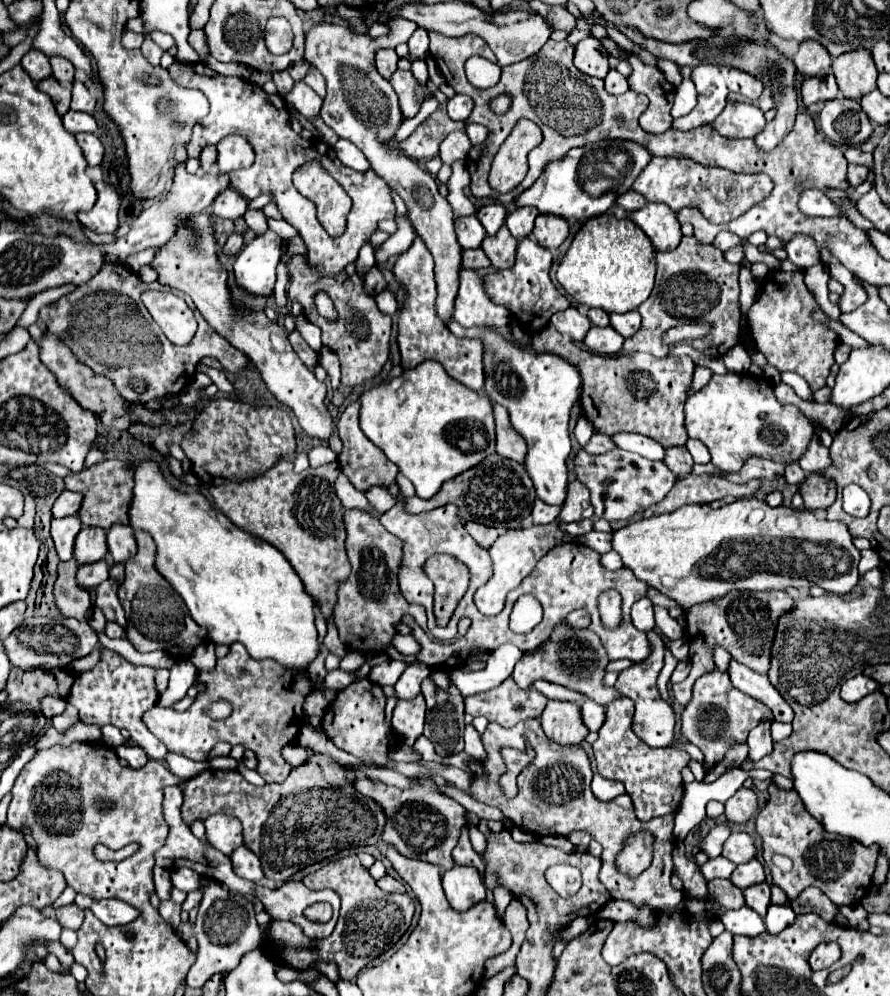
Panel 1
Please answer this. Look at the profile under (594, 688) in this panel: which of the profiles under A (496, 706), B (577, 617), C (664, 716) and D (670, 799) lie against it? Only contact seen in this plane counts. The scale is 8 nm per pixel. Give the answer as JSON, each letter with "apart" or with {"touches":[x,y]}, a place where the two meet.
{"A":{"touches":[518,686]},"B":{"touches":[574,628]},"C":{"touches":[617,691]},"D":{"touches":[612,701]}}

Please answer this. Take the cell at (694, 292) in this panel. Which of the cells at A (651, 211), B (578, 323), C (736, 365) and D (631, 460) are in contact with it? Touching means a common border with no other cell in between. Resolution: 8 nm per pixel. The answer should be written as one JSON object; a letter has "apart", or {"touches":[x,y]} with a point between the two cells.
{"A":{"touches":[671,249]},"B":"apart","C":{"touches":[730,348]},"D":"apart"}

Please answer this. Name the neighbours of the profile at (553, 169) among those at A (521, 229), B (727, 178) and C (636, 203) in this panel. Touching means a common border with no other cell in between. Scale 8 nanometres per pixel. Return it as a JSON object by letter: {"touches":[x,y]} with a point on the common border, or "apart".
{"A":{"touches":[528,205]},"B":{"touches":[640,172]},"C":{"touches":[621,195]}}

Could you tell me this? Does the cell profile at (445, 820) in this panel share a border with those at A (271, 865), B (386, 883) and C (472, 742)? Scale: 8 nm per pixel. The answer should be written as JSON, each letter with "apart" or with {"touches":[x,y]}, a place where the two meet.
{"A":{"touches":[378,803]},"B":"apart","C":"apart"}

